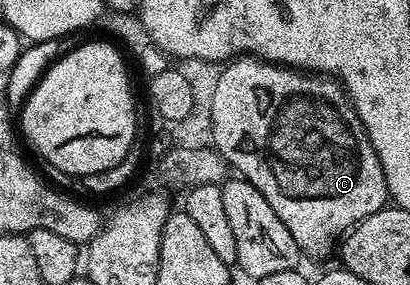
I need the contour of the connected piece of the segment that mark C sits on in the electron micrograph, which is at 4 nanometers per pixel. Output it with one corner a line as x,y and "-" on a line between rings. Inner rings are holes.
239,56
225,63
221,67
213,93
210,136
213,149
222,155
227,167
234,169
235,166
238,169
235,171
253,184
260,192
260,196
264,196
264,200
268,200
268,204
272,204
272,212
276,212
276,216
280,216
280,220
284,220
284,228
288,228
288,232
292,232
292,240
296,240
299,251
305,257
307,254
310,258
326,258
333,250
335,253
343,235
387,205
388,195
384,180
384,168
368,140
368,132
364,128
360,116
354,110
354,106
350,103
350,97
343,90
342,83
329,76
315,76
310,72
299,72
277,62
263,62
261,58
253,56

